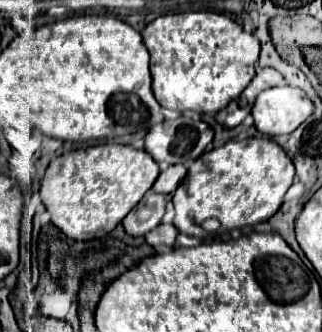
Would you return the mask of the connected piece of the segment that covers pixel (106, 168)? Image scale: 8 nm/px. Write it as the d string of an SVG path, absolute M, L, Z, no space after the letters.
M103 143L75 149L53 159L41 179L41 201L51 213L51 223L69 239L91 241L111 233L141 201L159 177L159 165L147 151L129 145Z

